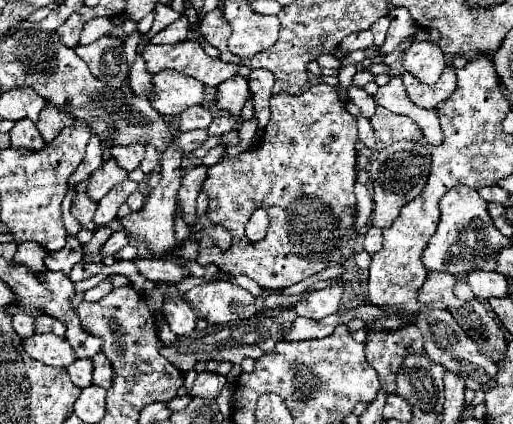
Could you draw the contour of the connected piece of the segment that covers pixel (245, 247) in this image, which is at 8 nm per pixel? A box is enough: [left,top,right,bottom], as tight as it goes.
[197,84,357,290]

